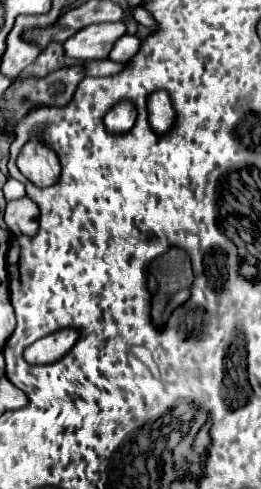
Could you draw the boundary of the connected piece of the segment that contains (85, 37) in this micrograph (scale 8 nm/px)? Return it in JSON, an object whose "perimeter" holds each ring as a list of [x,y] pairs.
{"perimeter":[[[101,22],[85,26],[65,42],[65,54],[81,62],[107,58],[113,44],[125,32],[127,26],[123,22]]]}

